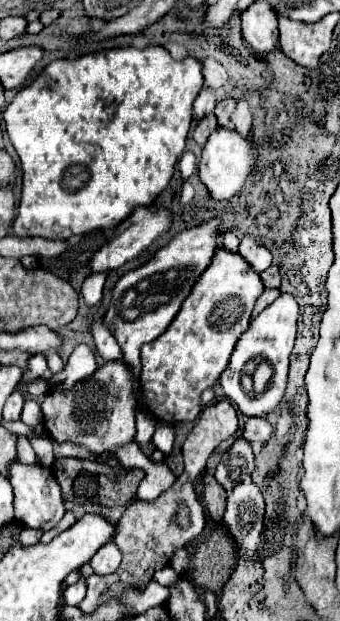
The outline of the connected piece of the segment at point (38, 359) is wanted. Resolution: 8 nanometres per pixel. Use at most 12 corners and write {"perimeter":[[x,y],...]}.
{"perimeter":[[43,354],[29,356],[27,368],[17,384],[17,390],[25,394],[23,382],[43,378],[47,362]]}

